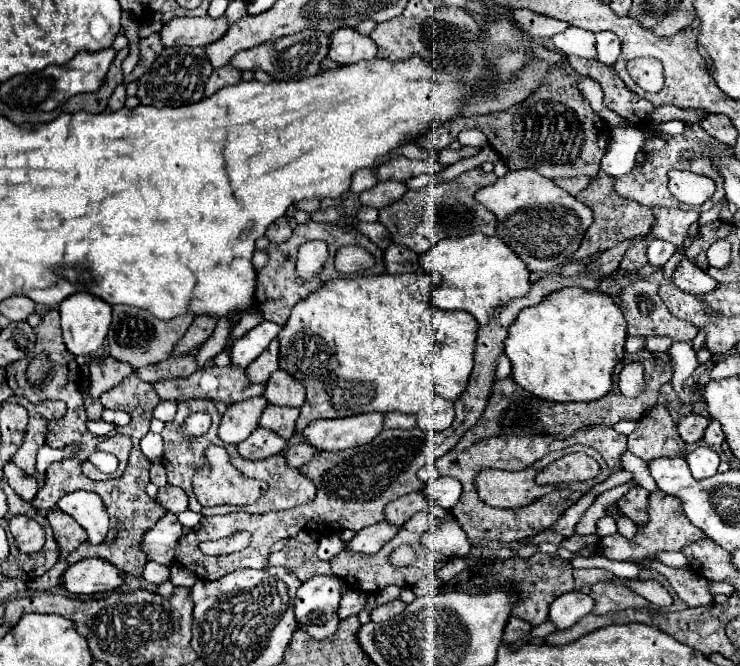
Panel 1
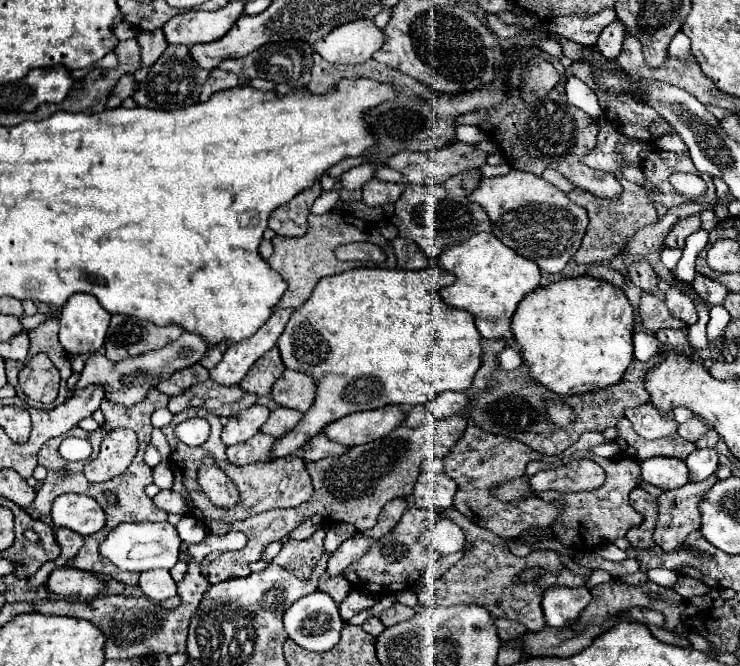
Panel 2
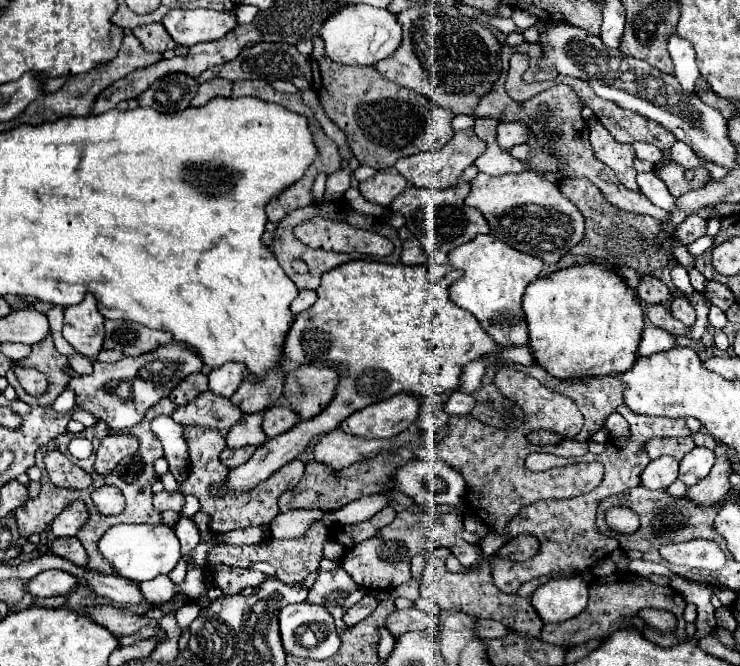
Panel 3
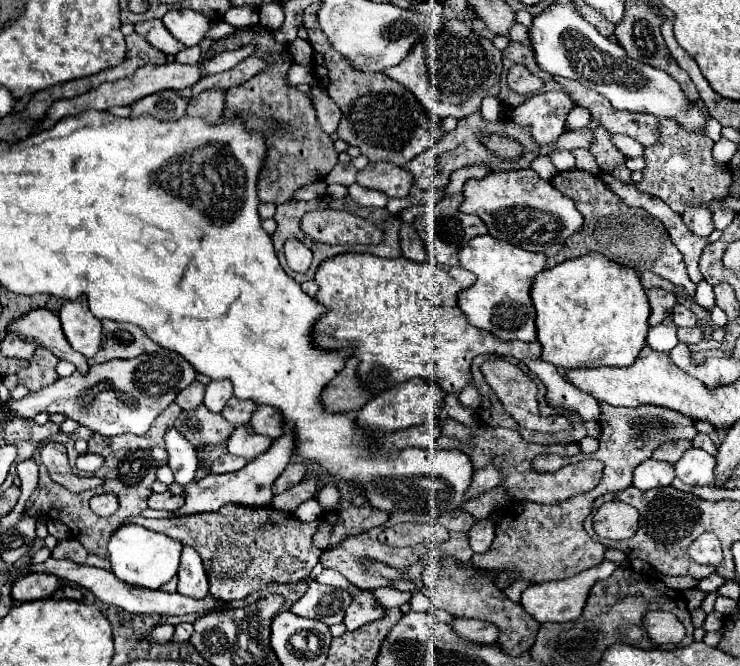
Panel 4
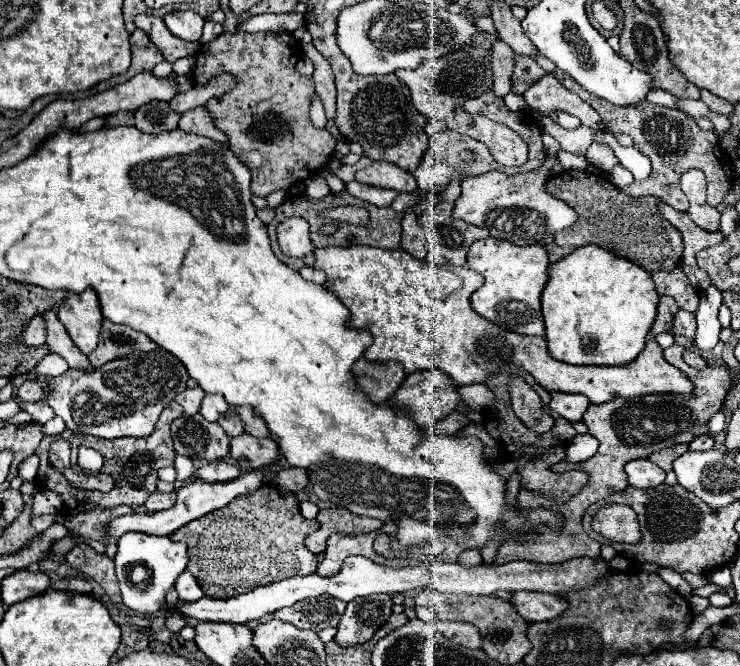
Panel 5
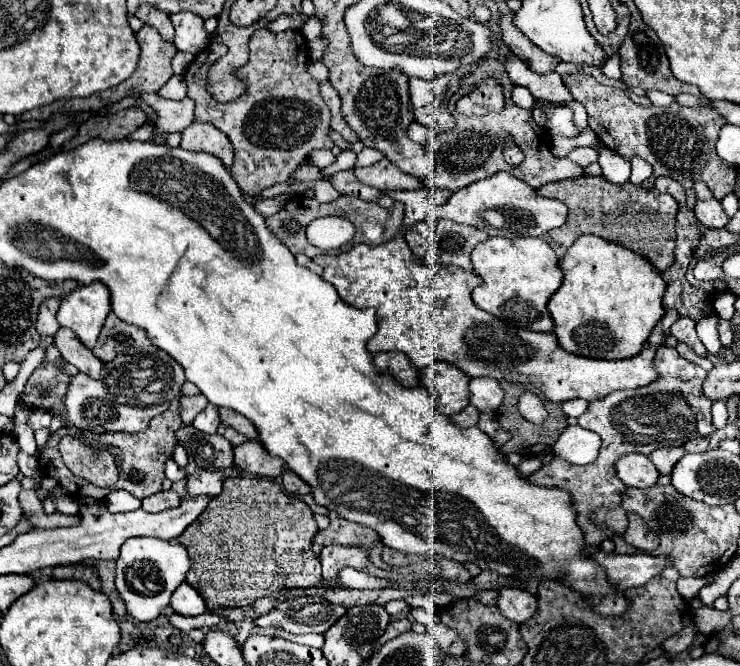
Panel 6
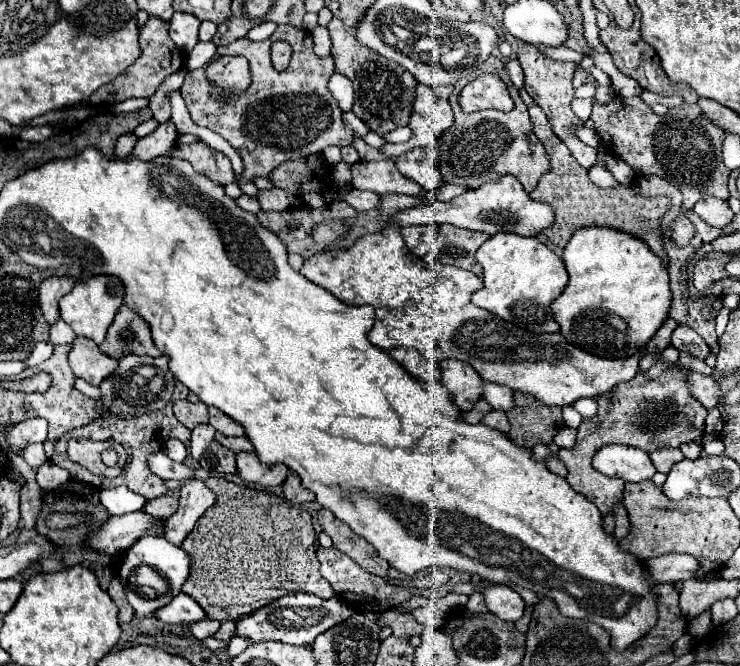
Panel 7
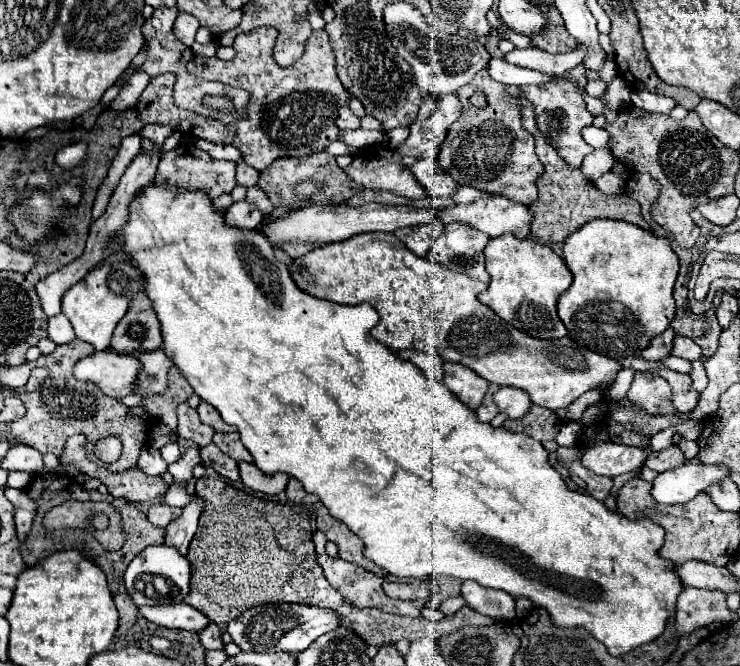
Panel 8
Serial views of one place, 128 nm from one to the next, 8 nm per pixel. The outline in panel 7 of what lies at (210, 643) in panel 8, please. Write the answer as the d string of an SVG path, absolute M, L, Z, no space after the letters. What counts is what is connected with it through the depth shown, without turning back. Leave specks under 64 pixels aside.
M200 620L200 622L196 622L196 624L190 624L188 628L190 628L190 632L198 638L198 640L204 640L204 638L208 638L208 636L214 636L216 634L216 630L220 628L220 624L222 622L218 622L218 620Z

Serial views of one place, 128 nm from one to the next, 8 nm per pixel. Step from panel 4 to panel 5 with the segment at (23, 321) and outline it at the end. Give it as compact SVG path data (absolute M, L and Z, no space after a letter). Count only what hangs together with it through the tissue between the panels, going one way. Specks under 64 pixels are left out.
M48 310L48 312L44 312L42 316L44 316L44 322L46 322L46 334L48 334L46 346L50 348L50 352L60 354L60 356L70 364L70 368L84 370L84 372L92 372L94 368L90 366L86 354L82 354L82 352L76 348L76 344L72 344L72 338L68 336L66 328L60 324L56 312Z

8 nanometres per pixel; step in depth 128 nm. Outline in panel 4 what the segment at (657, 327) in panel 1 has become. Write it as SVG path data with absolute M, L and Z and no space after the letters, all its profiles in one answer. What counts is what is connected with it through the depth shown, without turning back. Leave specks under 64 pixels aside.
M678 328L678 340L684 344L698 344L702 340L702 328Z

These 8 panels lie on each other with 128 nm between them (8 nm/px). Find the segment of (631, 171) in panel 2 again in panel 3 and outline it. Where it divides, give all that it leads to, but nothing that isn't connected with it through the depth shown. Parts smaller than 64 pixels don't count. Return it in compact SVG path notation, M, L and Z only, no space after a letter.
M646 172L646 174L638 174L636 176L640 192L644 196L648 196L648 200L652 200L652 204L664 208L664 210L672 210L676 206L676 198L672 194L668 194L668 188L658 180L658 176L654 176L654 172Z

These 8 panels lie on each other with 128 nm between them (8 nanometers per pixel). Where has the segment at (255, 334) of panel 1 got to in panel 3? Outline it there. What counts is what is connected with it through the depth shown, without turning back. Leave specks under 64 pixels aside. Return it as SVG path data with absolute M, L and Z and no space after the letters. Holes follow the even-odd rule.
M302 290L302 292L296 296L296 300L292 300L292 314L304 312L314 300L316 300L316 292L312 292L312 290ZM222 364L210 372L210 390L230 398L244 380L244 364Z

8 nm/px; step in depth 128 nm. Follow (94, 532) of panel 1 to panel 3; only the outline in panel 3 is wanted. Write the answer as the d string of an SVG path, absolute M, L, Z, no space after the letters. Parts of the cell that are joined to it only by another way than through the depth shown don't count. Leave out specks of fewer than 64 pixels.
M81 501L68 505L56 520L52 522L55 537L73 537L90 517L88 508Z

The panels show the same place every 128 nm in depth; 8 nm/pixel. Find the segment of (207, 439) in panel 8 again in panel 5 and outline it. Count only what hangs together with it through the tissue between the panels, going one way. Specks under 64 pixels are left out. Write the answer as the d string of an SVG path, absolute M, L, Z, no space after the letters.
M196 386L196 388L186 388L184 392L180 392L178 396L176 396L176 402L184 408L184 414L196 414L198 410L200 410L200 402L202 402L202 398L206 396L206 392L200 388L200 386Z

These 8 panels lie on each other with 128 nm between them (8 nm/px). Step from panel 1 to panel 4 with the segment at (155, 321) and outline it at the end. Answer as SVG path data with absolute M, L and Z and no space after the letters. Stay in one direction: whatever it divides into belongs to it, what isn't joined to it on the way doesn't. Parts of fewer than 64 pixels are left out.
M102 320L102 326L104 326L102 346L96 352L96 356L88 360L90 366L116 358L138 358L140 354L154 354L160 350L160 346L152 342L148 334L142 332L142 328L114 320Z

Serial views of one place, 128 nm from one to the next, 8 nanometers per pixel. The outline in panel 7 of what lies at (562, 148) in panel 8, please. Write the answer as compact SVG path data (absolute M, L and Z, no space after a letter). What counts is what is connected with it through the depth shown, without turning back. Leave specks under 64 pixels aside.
M524 44L518 50L518 60L522 64L524 70L524 78L526 78L526 92L534 98L534 102L544 110L552 130L560 136L560 140L566 144L566 148L570 150L570 154L574 156L574 160L582 166L582 168L590 168L592 164L596 164L596 156L598 150L580 142L576 136L570 134L570 126L582 126L582 120L570 110L570 102L574 98L574 86L572 86L572 76L574 76L574 62L562 62L562 60L552 60L548 56L544 56L538 48Z

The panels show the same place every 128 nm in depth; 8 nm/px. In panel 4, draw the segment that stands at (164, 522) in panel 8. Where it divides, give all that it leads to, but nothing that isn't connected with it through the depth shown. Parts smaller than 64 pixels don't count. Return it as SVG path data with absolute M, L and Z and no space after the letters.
M164 492L164 494L152 494L148 498L148 506L152 510L170 510L170 512L176 512L178 508L184 506L184 498L182 496L174 496L170 492Z

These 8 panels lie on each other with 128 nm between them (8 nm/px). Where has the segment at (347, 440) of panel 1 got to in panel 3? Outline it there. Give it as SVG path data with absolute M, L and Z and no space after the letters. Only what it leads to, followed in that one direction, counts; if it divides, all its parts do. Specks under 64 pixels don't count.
M396 394L390 400L372 404L360 412L354 412L340 424L340 430L358 438L392 438L414 424L418 416L420 400L408 394Z

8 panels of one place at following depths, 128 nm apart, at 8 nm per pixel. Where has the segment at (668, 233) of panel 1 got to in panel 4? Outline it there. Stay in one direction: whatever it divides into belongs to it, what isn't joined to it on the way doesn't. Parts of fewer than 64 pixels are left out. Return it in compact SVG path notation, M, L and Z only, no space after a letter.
M690 208L682 214L682 220L684 220L686 228L700 238L706 238L714 230L712 214L706 208Z

